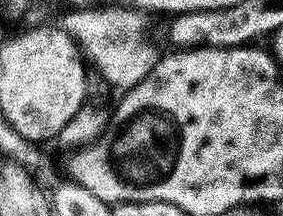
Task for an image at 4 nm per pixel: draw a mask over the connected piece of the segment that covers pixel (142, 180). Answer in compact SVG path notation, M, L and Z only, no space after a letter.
M140 108L138 112L130 112L128 118L118 120L118 118L110 118L110 123L105 127L104 133L108 136L108 140L104 139L102 144L108 146L108 168L112 172L112 176L124 186L132 186L136 190L136 186L150 186L154 182L164 182L166 178L170 180L170 174L174 178L174 174L178 174L180 170L180 152L182 152L182 144L186 144L186 138L182 134L180 122L174 118L174 114L170 114L168 110L160 110L160 108Z

